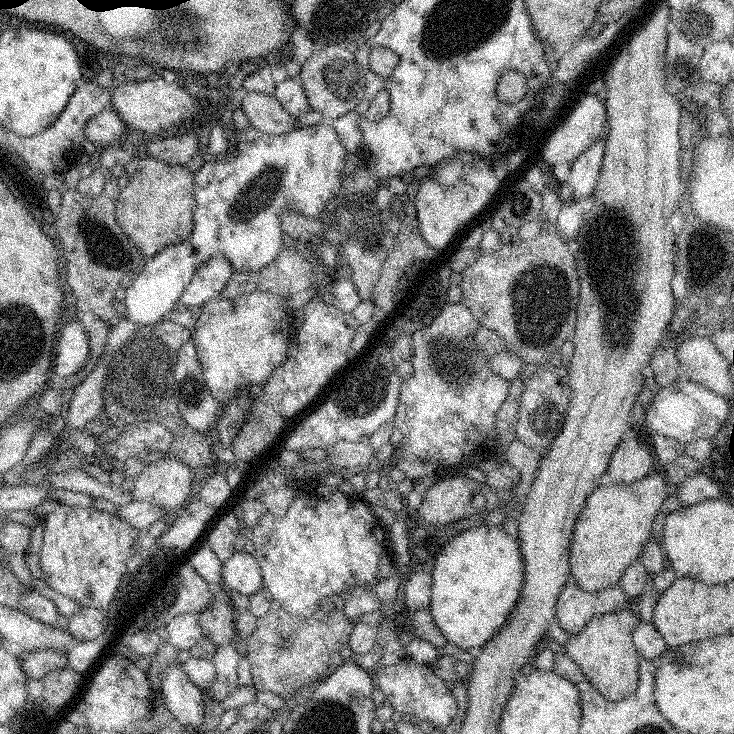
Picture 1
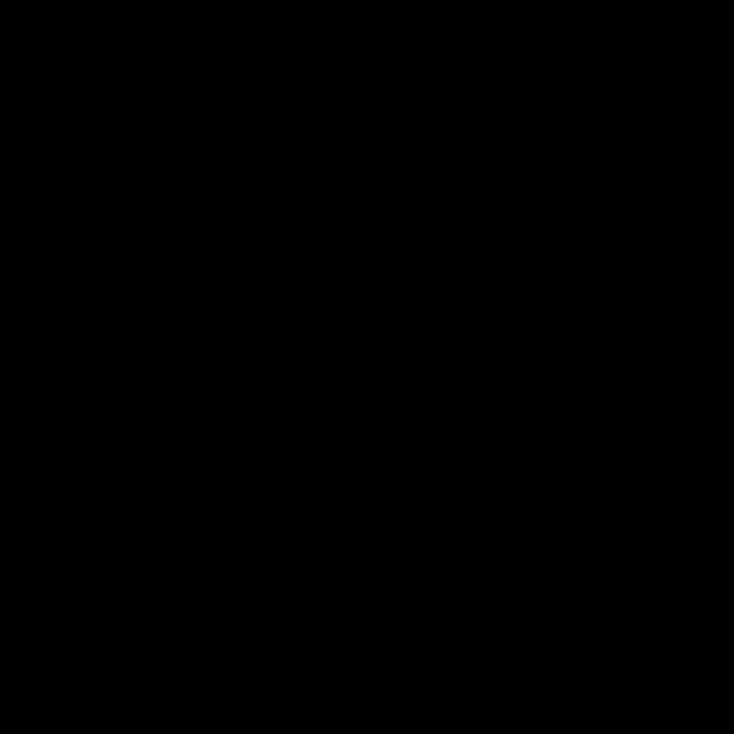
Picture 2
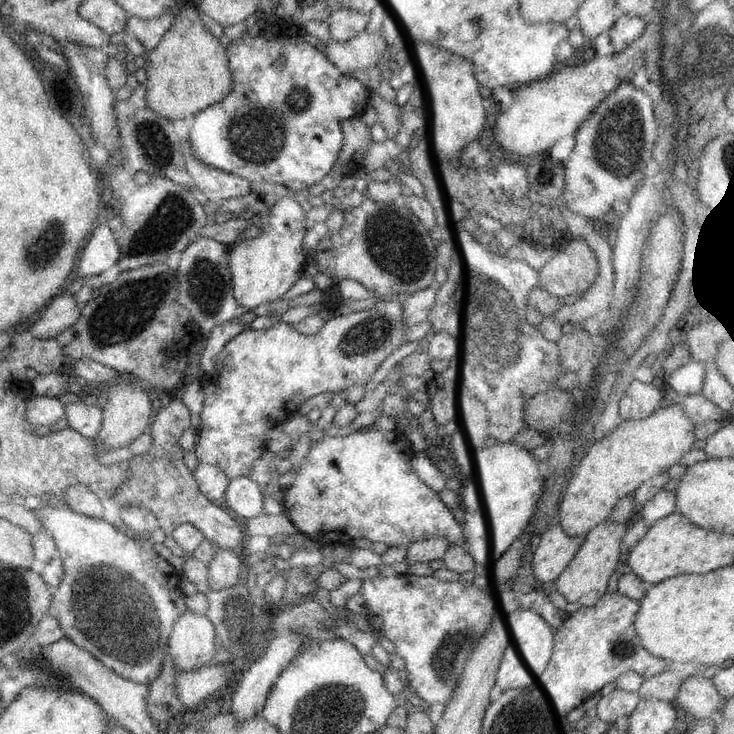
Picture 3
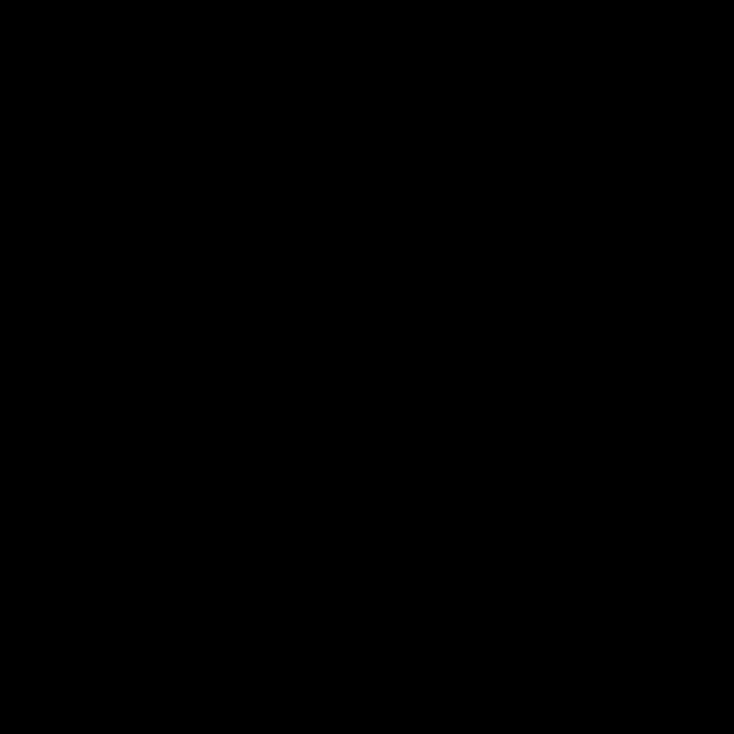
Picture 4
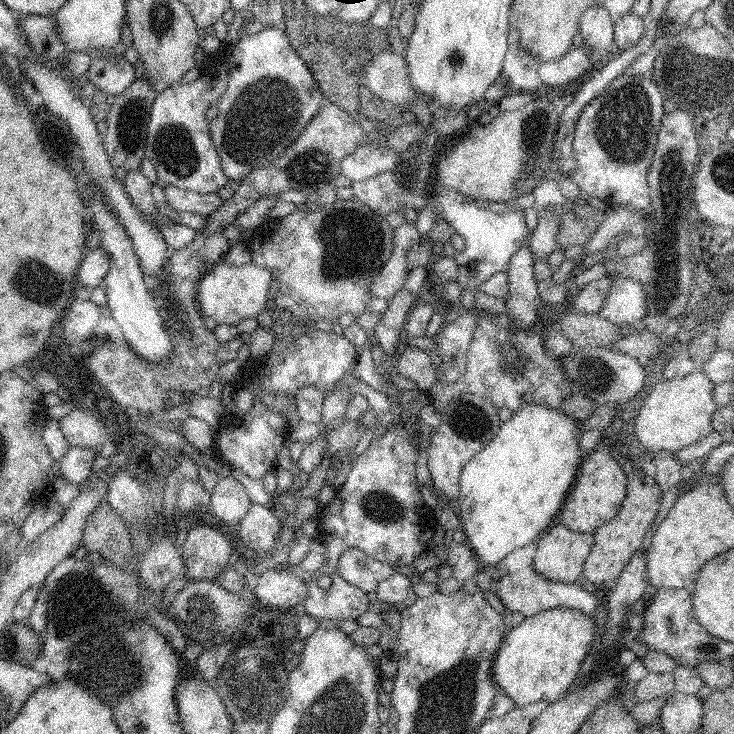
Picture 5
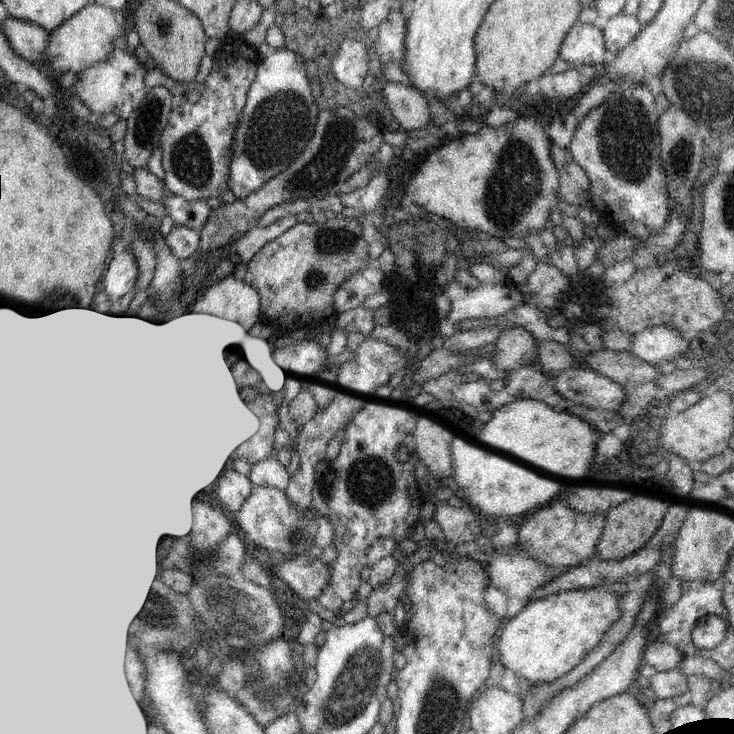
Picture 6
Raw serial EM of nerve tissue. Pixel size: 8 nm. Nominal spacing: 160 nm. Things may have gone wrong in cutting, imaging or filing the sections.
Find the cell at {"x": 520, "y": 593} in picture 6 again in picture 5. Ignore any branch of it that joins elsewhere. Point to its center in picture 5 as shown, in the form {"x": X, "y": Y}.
{"x": 522, "y": 592}

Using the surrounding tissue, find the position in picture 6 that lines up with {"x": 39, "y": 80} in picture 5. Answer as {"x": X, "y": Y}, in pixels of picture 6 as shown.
{"x": 54, "y": 98}

